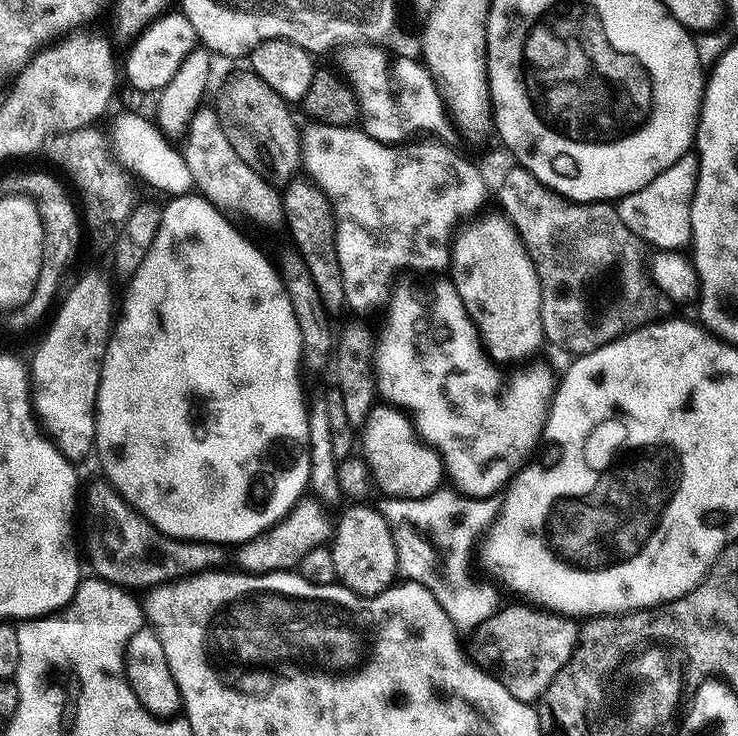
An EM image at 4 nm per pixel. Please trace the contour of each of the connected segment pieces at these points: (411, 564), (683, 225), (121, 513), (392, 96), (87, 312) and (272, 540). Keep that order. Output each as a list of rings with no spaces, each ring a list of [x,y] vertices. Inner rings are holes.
[[[448,486],[417,500],[382,500],[378,507],[396,542],[399,575],[404,580],[413,580],[426,586],[426,590],[434,594],[457,629],[479,629],[496,615],[496,588],[472,576],[472,551],[476,548],[476,539],[480,535],[483,537],[496,519],[497,501],[465,496],[463,492]]]
[[[689,154],[678,158],[678,162],[674,162],[674,166],[662,170],[662,174],[658,174],[658,178],[654,178],[654,182],[646,182],[646,186],[642,186],[642,190],[634,190],[634,194],[626,194],[620,197],[618,203],[615,205],[615,210],[618,218],[626,226],[626,230],[633,232],[645,245],[653,244],[651,247],[656,250],[680,250],[692,238],[690,210],[692,209],[692,199],[694,198],[695,189],[696,158],[695,155]]]
[[[99,478],[100,480],[96,480],[93,482],[92,485],[89,486],[88,489],[83,489],[82,492],[82,520],[84,516],[84,536],[82,532],[82,540],[84,543],[84,540],[86,543],[88,543],[88,556],[86,552],[86,560],[88,563],[88,560],[90,563],[92,563],[92,568],[97,577],[99,579],[105,580],[106,582],[110,582],[111,584],[116,584],[119,588],[123,588],[125,590],[136,590],[132,588],[150,588],[148,590],[155,589],[157,586],[164,586],[167,585],[169,582],[175,581],[177,578],[175,578],[176,575],[179,574],[179,572],[186,572],[182,574],[197,574],[205,571],[209,566],[216,566],[219,564],[216,564],[220,560],[220,556],[218,553],[217,545],[215,544],[205,544],[203,542],[193,542],[190,540],[176,540],[172,536],[167,536],[164,532],[160,532],[149,520],[145,518],[144,515],[142,515],[140,512],[136,512],[135,509],[131,508],[130,505],[128,505],[127,501],[122,499],[120,497],[119,492],[116,491],[115,488],[112,487],[111,484],[108,483],[107,479]]]
[[[375,44],[353,45],[345,47],[343,52],[342,70],[356,91],[363,116],[362,128],[370,138],[383,144],[399,145],[411,141],[415,132],[444,132],[448,124],[450,128],[450,116],[437,81],[423,63],[410,57],[396,56],[396,76],[392,76],[389,53],[383,47]]]
[[[88,272],[59,301],[60,309],[30,360],[30,387],[34,411],[64,457],[81,462],[96,446],[96,399],[102,362],[118,316],[118,292],[100,272]]]
[[[301,498],[295,508],[275,527],[262,536],[239,545],[240,564],[247,573],[287,572],[299,569],[306,554],[315,548],[325,547],[334,535],[333,517],[328,517],[329,509],[315,498]]]

